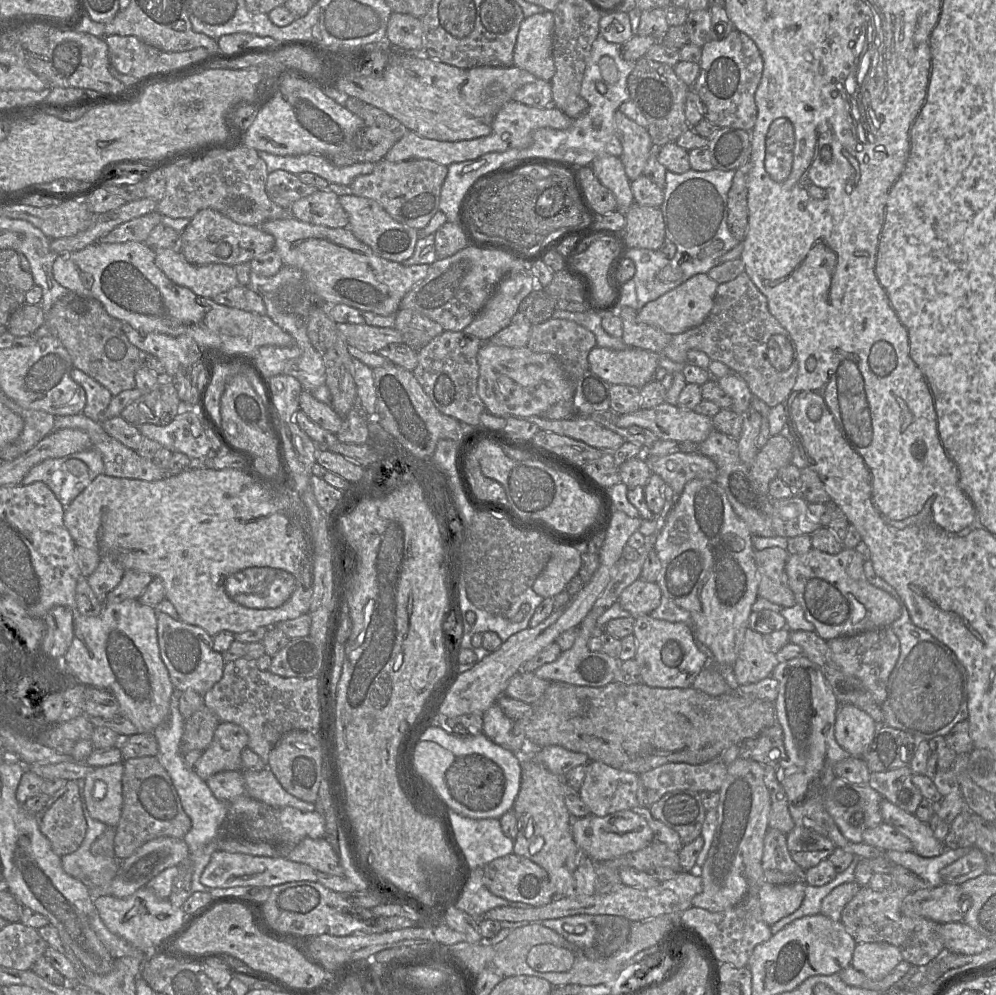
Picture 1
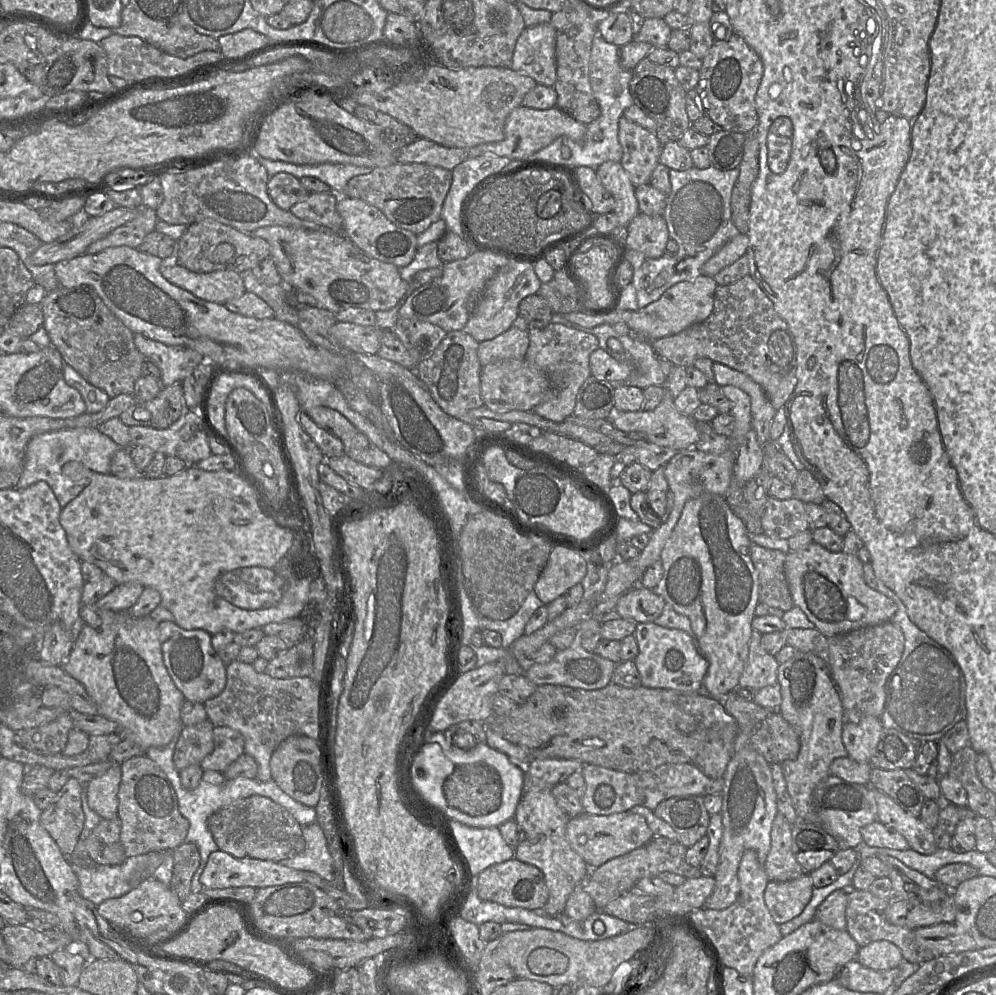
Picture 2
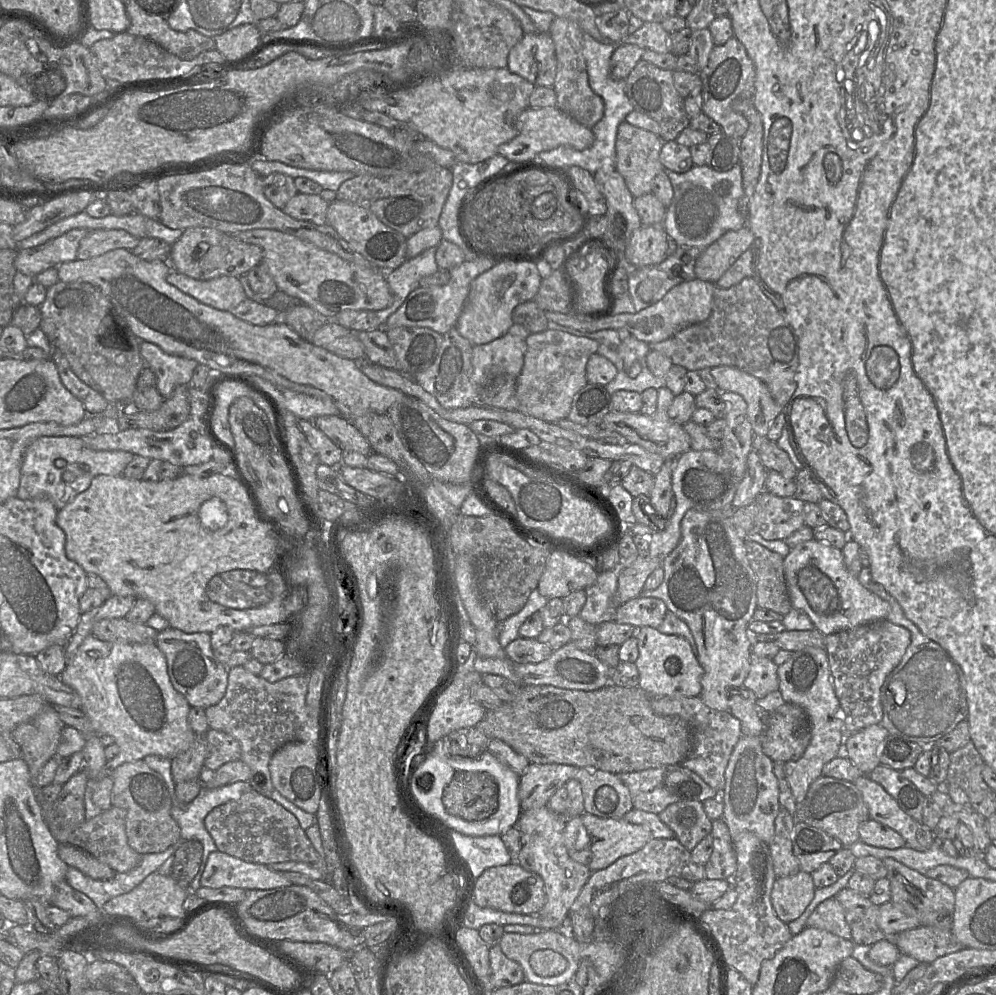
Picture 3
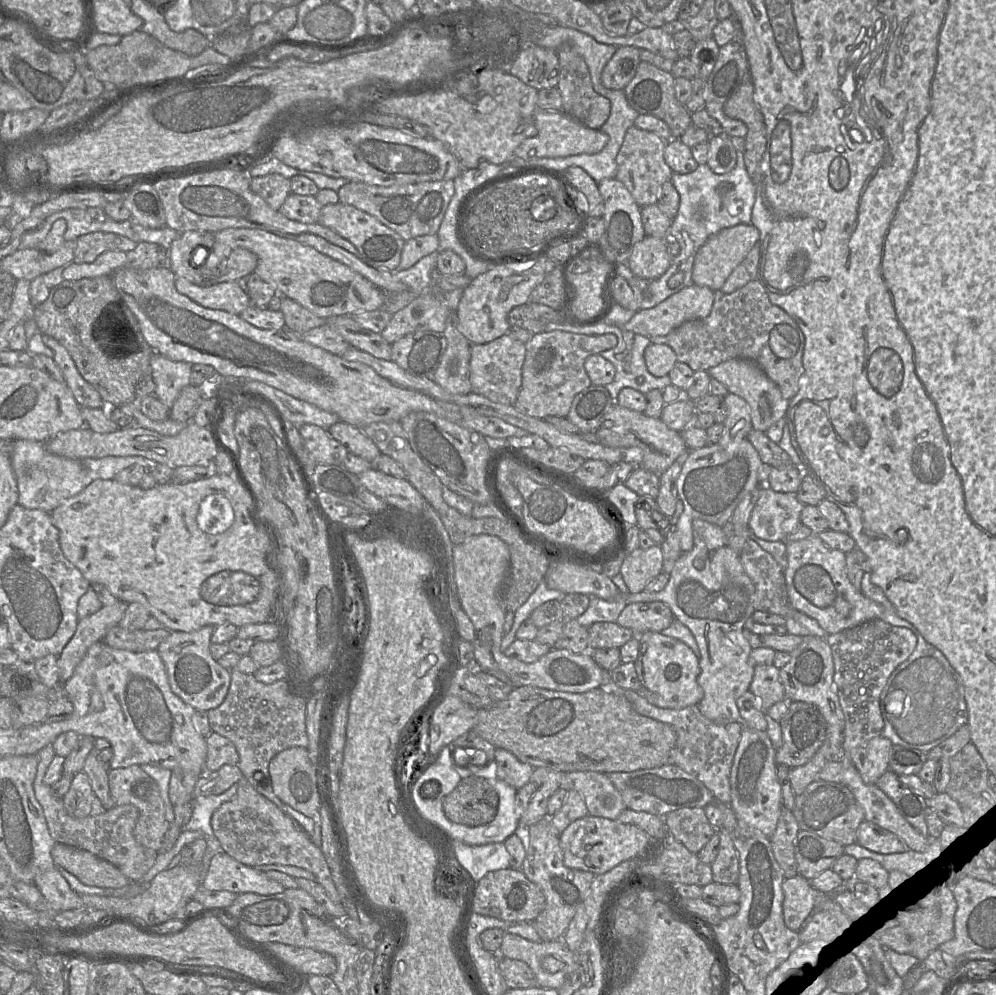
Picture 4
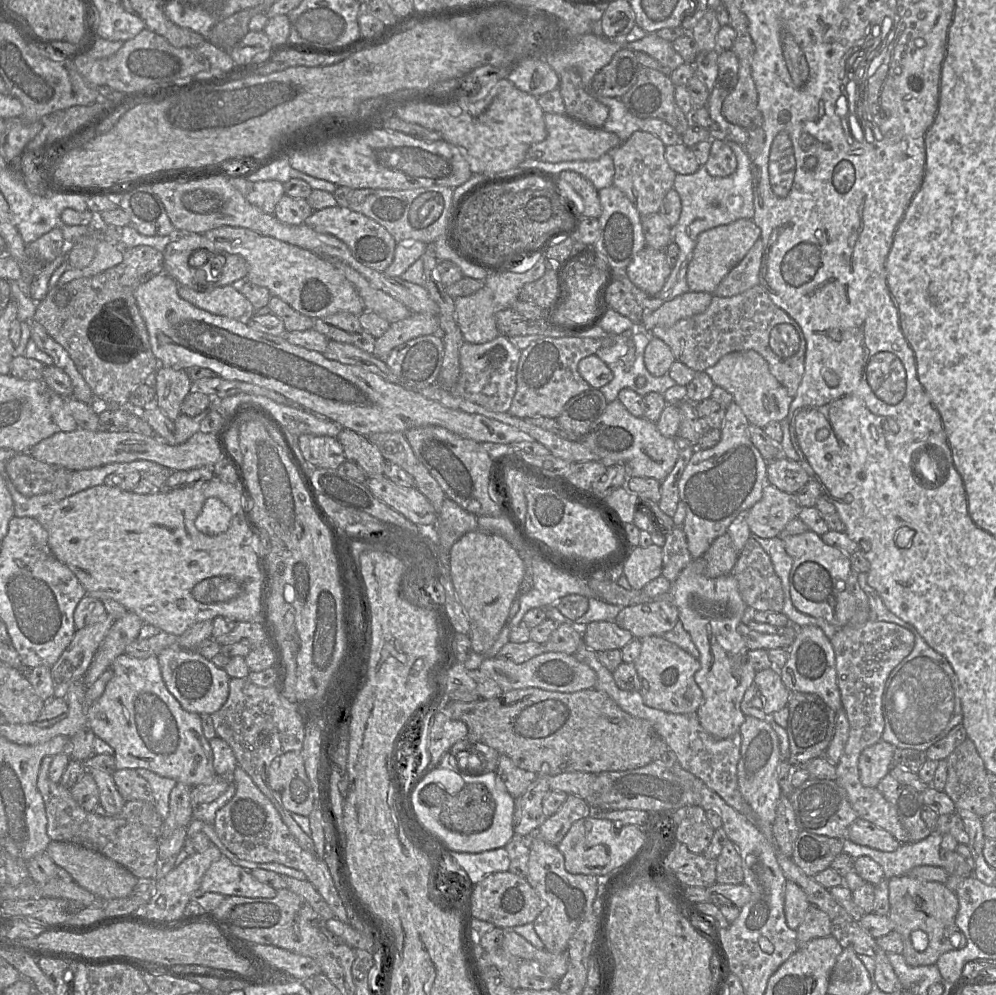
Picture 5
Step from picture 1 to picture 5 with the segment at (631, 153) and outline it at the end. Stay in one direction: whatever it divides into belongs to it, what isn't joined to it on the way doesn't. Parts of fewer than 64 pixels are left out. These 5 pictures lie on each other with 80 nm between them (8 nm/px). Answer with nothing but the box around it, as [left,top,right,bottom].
[613,130,677,217]

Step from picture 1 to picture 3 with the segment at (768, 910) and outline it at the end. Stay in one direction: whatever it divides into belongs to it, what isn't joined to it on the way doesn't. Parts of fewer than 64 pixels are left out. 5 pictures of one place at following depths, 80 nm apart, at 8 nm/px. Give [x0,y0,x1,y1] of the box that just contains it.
[771,870,815,924]

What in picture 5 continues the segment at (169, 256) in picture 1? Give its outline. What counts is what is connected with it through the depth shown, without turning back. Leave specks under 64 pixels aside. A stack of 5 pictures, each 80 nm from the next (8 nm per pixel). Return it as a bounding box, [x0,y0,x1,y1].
[178,285,254,323]

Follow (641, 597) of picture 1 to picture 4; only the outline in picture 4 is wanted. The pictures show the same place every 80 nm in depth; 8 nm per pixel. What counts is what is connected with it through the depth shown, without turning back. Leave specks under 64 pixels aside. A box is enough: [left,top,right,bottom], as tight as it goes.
[616,601,674,635]

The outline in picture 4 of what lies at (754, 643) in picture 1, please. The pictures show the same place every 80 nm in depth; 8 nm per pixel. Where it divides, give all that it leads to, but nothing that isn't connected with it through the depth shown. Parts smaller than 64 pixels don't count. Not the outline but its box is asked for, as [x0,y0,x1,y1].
[749,664,786,714]

